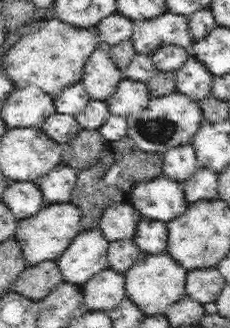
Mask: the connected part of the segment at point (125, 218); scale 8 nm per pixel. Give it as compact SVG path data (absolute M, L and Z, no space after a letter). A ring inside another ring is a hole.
M114 202L104 209L98 226L110 242L129 239L134 237L141 217L131 202Z

